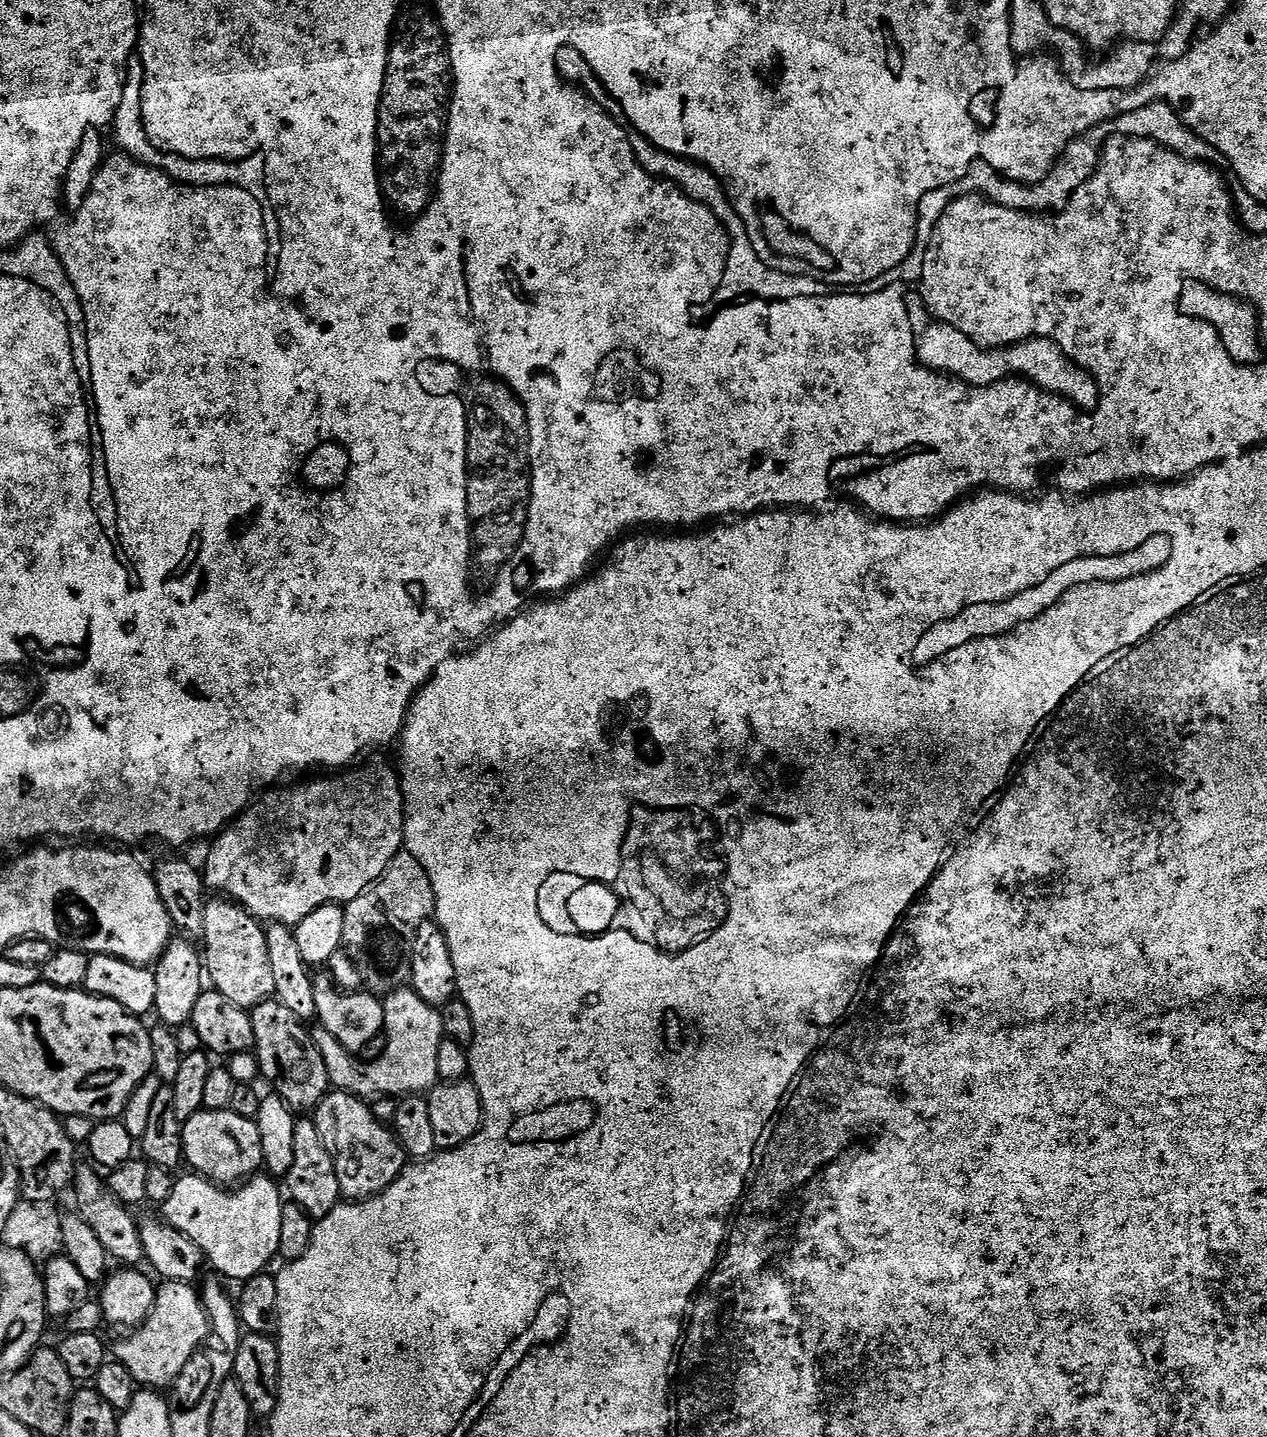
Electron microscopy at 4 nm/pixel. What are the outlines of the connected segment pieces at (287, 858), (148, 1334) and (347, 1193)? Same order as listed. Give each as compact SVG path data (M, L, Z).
M372 764L369 768L357 767L355 770L345 771L343 774L332 774L329 780L308 780L305 784L296 784L289 792L281 796L272 796L269 800L261 799L253 803L239 818L232 821L223 832L211 841L212 849L208 852L208 861L202 864L205 889L223 894L227 899L245 908L251 916L261 922L273 924L287 924L295 926L300 924L307 916L314 914L327 904L348 905L354 898L362 895L367 888L371 888L388 867L393 858L404 848L404 790L401 777L392 768L384 764Z
M173 1280L163 1281L156 1293L154 1310L117 1348L114 1348L115 1359L134 1374L137 1385L148 1390L164 1390L164 1387L175 1385L176 1379L190 1362L190 1358L210 1335L208 1311L200 1300L199 1291L192 1284L183 1284Z
M332 1090L315 1109L314 1119L336 1163L340 1191L349 1201L379 1196L404 1171L406 1153L399 1137L389 1125L380 1121L367 1099Z

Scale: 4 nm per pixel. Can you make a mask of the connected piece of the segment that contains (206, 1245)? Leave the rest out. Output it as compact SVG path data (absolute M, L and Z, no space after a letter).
M187 1174L172 1185L170 1198L163 1201L163 1219L174 1226L186 1238L190 1238L203 1250L207 1263L212 1264L221 1277L229 1281L247 1281L263 1273L272 1259L277 1259L282 1242L282 1214L286 1201L280 1197L280 1188L275 1179L267 1174L257 1174L235 1190L225 1190L206 1176Z

